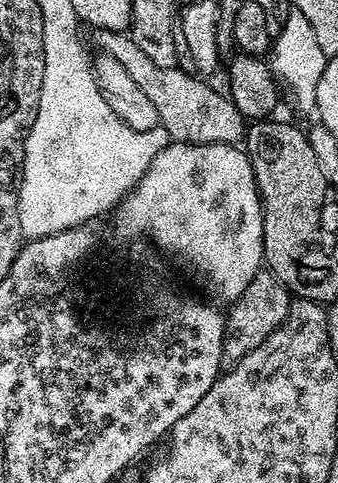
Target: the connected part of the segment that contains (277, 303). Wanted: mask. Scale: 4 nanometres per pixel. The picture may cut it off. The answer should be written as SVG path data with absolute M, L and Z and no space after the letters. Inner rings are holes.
M257 272L255 278L247 282L247 290L243 290L243 294L239 294L239 298L228 305L221 351L222 369L233 368L243 362L243 358L247 358L255 346L263 346L263 342L267 342L267 338L271 338L271 334L287 318L290 303L289 289L283 286L283 282L279 282L279 278L275 278L273 272Z

